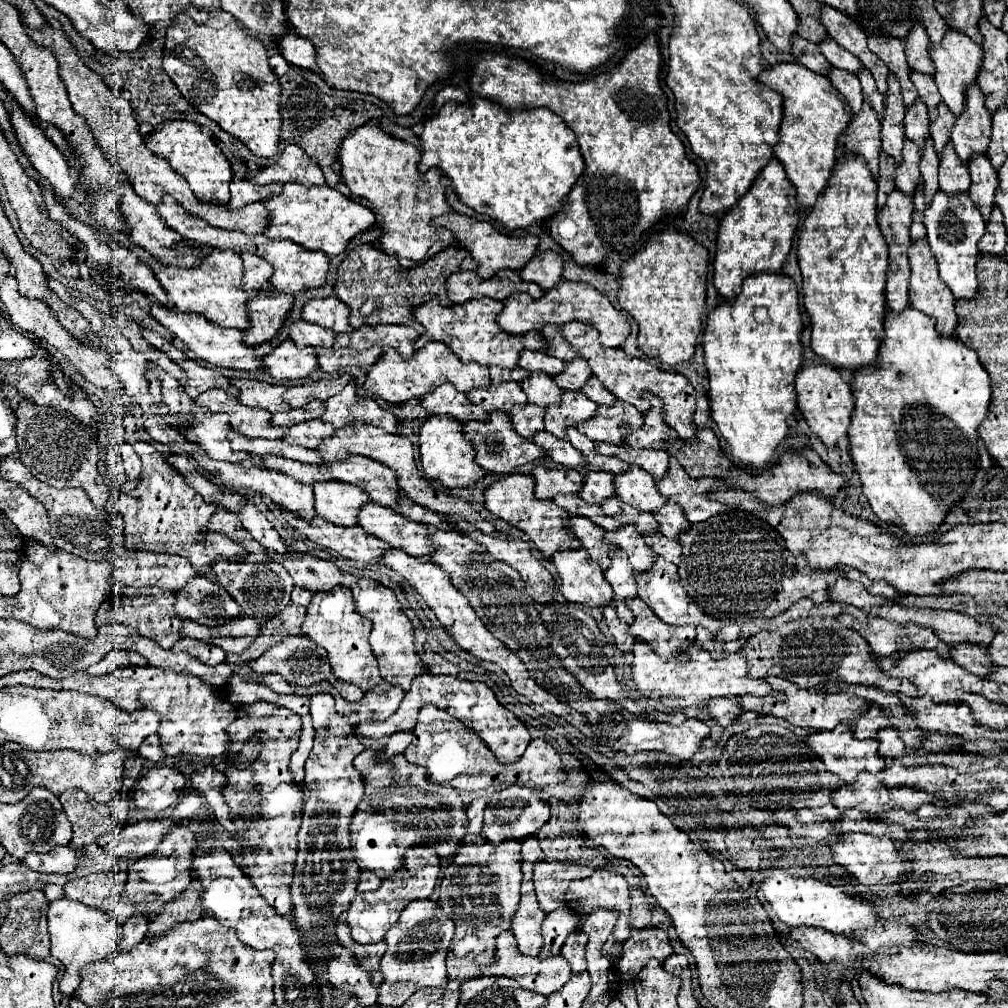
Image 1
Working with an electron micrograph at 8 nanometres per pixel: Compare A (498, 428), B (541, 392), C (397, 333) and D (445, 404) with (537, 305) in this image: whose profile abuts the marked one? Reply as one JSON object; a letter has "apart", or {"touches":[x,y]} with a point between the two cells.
{"A":"apart","B":"apart","C":"apart","D":"apart"}

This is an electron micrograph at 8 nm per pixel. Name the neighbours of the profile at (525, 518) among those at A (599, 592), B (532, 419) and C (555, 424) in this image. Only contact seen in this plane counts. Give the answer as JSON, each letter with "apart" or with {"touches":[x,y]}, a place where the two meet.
{"A":{"touches":[564,549]},"B":"apart","C":"apart"}

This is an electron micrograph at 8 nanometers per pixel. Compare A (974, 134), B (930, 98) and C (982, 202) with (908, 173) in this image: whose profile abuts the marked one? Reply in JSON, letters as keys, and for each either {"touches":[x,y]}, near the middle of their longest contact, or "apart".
{"A":"apart","B":"apart","C":"apart"}

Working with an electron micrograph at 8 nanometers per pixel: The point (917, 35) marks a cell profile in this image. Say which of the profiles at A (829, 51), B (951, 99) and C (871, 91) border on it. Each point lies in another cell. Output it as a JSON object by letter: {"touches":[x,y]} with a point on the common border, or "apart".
{"A":"apart","B":{"touches":[932,60]},"C":"apart"}

